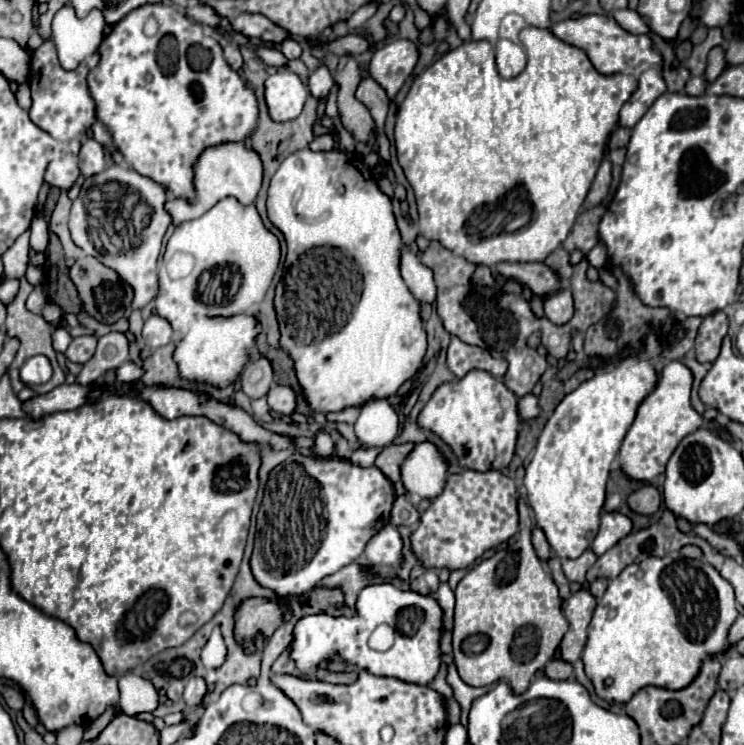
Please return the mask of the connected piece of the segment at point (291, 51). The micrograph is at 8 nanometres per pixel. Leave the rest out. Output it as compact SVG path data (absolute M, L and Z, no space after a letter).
M289 38L289 40L285 40L285 42L281 44L281 52L283 52L289 60L295 60L295 58L301 58L303 48L301 48L301 44L299 44L297 40Z

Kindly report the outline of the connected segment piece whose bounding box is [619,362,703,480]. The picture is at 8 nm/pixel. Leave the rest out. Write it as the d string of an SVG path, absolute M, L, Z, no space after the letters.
M669 362L659 370L655 388L637 408L637 416L621 444L621 468L633 480L651 480L665 472L665 464L687 434L701 428L703 418L691 406L693 374L683 362Z

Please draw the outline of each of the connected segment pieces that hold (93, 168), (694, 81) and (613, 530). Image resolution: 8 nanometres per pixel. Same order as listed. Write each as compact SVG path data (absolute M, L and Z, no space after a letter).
M91 136L83 140L81 152L79 152L79 168L85 178L105 170L105 148Z
M691 78L689 82L687 82L687 86L685 86L685 92L689 94L689 96L703 96L705 94L705 90L707 90L707 80L705 78Z
M603 512L601 514L601 528L599 534L593 540L593 552L597 556L605 554L609 548L613 548L621 538L625 538L631 532L631 520L621 512Z

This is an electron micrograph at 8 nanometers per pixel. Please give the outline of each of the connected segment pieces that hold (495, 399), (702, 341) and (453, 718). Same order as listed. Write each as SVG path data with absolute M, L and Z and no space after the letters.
M471 370L465 378L441 384L435 390L419 414L419 426L439 434L453 448L463 468L479 472L503 470L515 454L519 434L517 398L501 380L483 370Z
M715 312L705 316L695 338L695 352L699 362L715 362L721 352L721 342L727 336L727 316L725 312Z
M451 698L445 702L445 710L447 710L447 724L453 726L459 722L459 704Z

